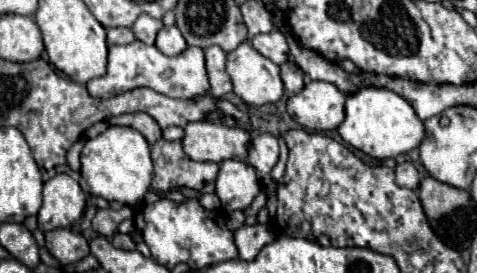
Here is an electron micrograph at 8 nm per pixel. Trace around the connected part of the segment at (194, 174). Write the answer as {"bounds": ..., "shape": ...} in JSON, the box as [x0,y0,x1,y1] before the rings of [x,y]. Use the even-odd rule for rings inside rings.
{"bounds":[152,139,218,193],"shape":[[[160,139],[158,143],[154,143],[152,163],[154,163],[152,189],[158,193],[168,193],[180,187],[202,191],[202,187],[214,181],[218,175],[216,163],[196,163],[188,159],[182,151],[180,141]]]}

